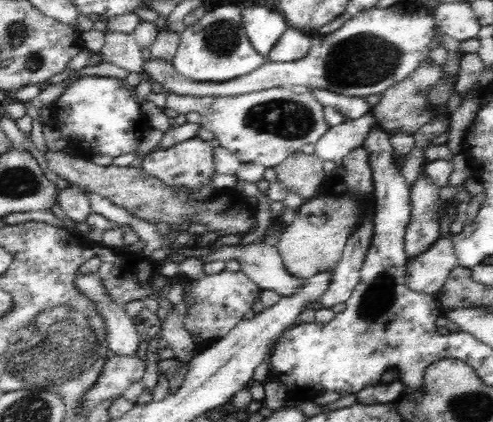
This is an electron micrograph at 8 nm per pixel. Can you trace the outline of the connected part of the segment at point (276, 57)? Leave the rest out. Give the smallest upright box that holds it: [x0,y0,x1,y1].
[268,27,312,62]

